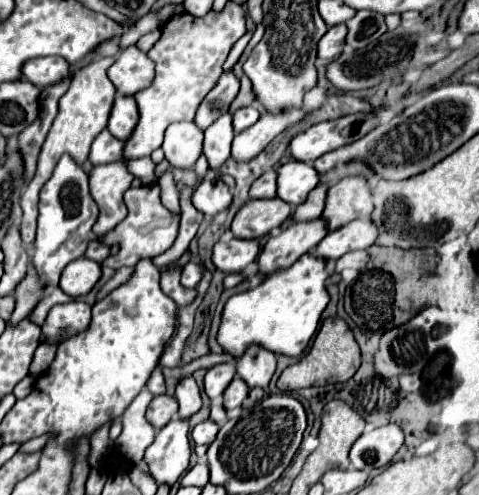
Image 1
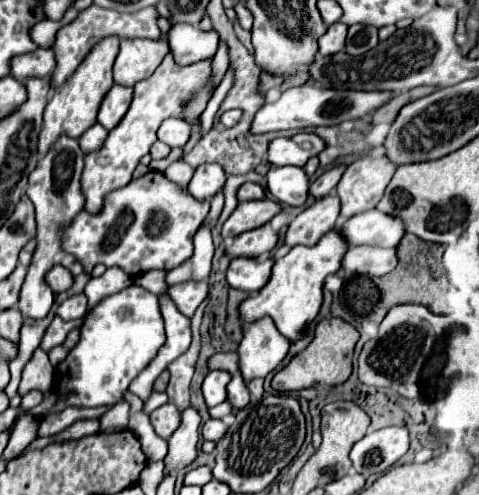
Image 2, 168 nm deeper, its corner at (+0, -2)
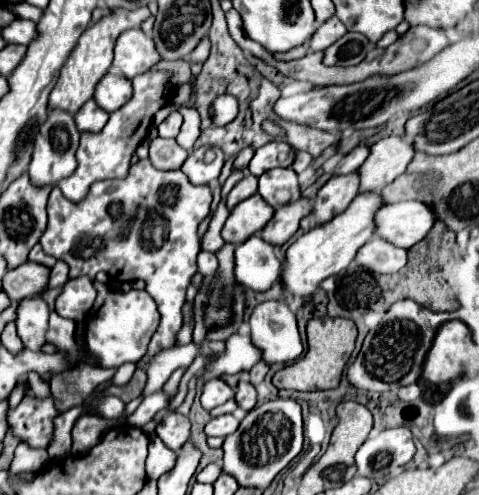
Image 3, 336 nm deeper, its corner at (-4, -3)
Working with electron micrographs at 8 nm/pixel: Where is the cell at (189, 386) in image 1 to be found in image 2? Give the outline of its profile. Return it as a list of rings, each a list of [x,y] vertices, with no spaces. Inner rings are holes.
[[[188,405],[182,411],[180,427],[172,433],[172,437],[168,441],[170,449],[168,449],[168,455],[164,459],[166,471],[170,471],[170,473],[178,471],[194,461],[194,457],[198,453],[198,449],[196,449],[198,429],[200,429],[200,415],[192,405]]]

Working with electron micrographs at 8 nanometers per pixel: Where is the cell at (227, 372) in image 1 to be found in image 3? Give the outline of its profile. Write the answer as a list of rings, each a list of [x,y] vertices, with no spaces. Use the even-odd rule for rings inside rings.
[[[214,378],[202,390],[202,408],[204,410],[212,410],[212,408],[224,404],[226,400],[230,400],[232,396],[234,396],[232,388],[224,380]]]

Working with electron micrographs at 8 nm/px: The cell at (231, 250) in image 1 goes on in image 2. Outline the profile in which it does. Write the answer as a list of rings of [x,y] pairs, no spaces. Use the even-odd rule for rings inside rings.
[[[266,223],[254,231],[246,231],[238,237],[232,239],[232,243],[226,247],[226,255],[228,257],[258,257],[262,253],[268,253],[278,241],[276,231],[272,231],[272,227]]]

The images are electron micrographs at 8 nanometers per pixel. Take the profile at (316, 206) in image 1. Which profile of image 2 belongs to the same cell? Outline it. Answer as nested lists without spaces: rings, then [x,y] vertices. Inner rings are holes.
[[[344,165],[334,167],[334,169],[322,173],[322,175],[310,185],[310,195],[312,195],[314,199],[320,199],[320,197],[324,197],[324,195],[330,195],[330,191],[338,185],[338,181],[340,181],[340,177],[342,177],[342,171],[344,171]]]

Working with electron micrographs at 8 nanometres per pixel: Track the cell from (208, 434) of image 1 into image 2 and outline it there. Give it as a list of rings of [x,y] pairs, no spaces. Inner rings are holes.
[[[208,419],[204,425],[202,425],[202,437],[206,441],[218,441],[224,433],[226,433],[226,425],[220,421],[220,419]]]

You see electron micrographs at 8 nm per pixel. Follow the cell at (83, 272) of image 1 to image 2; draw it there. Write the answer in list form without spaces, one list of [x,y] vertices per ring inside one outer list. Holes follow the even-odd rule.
[[[56,265],[48,275],[46,275],[46,281],[48,285],[52,287],[54,293],[62,293],[62,291],[68,291],[74,283],[74,275],[70,273],[70,269],[62,267],[62,265]]]

